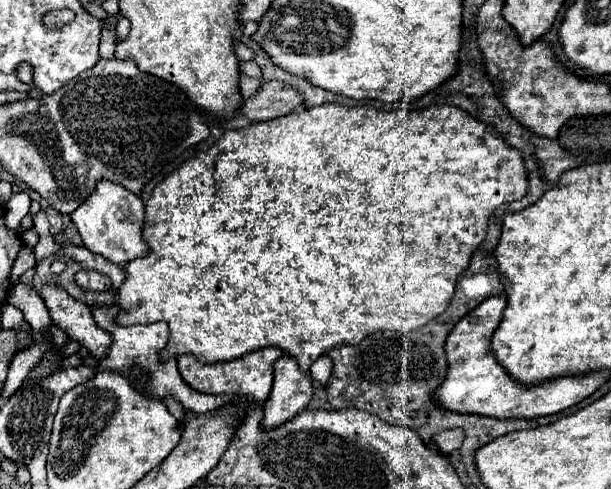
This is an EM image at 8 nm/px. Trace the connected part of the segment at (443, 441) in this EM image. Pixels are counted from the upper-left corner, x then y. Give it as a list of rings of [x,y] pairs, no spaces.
[[[452,428],[452,430],[442,430],[432,438],[432,442],[438,446],[442,454],[452,454],[462,446],[464,440],[464,430],[462,428]]]

